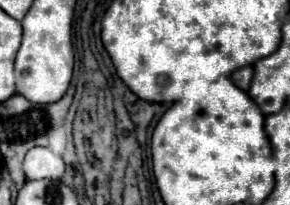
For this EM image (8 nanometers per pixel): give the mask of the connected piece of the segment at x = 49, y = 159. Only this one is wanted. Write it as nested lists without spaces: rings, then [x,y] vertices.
[[[32,148],[26,152],[24,172],[28,180],[60,180],[64,176],[64,160],[48,148]]]

